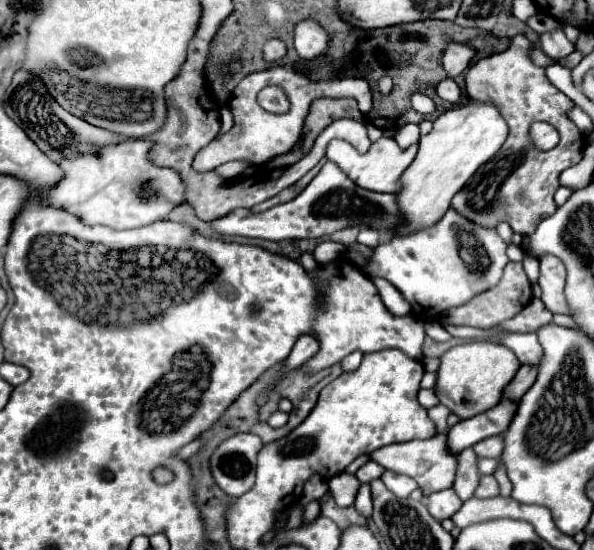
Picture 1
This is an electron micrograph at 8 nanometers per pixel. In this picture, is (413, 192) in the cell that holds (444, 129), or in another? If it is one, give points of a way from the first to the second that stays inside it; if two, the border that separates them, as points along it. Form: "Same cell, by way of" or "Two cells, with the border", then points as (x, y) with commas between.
Same cell, by way of (428, 161)

